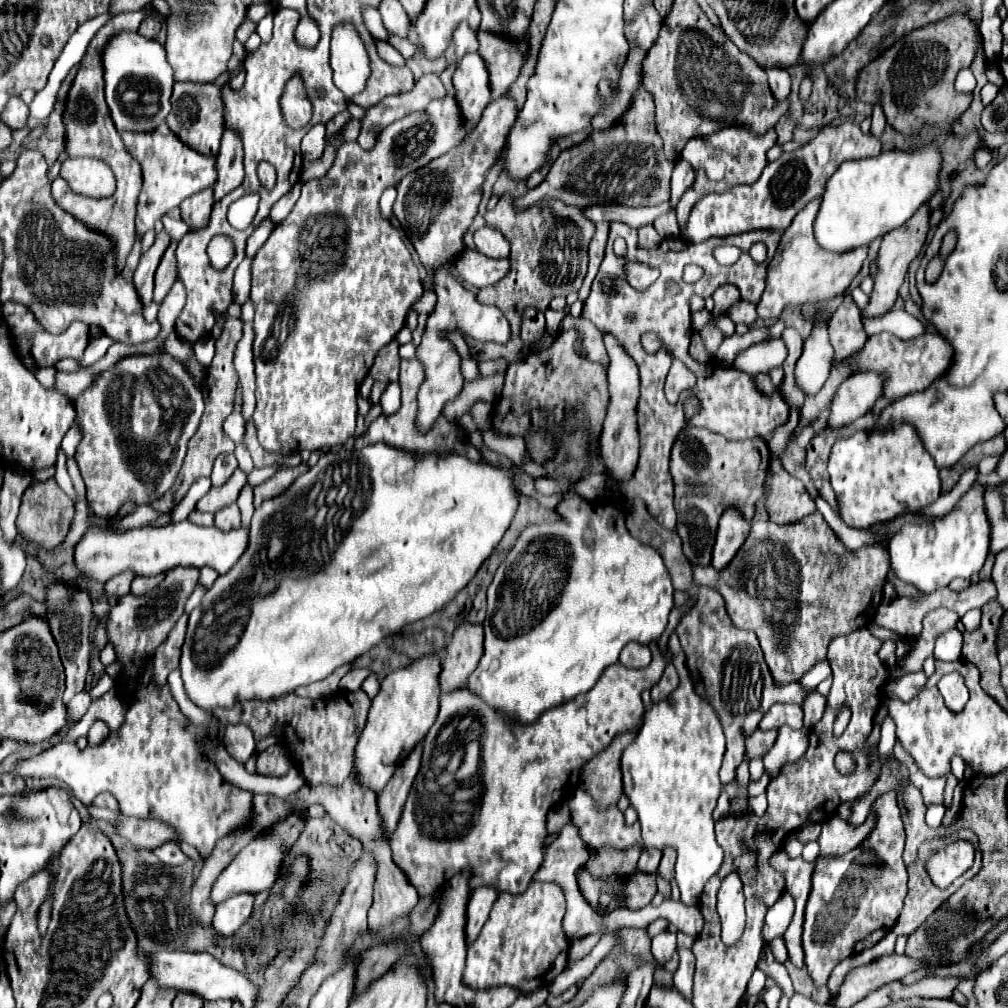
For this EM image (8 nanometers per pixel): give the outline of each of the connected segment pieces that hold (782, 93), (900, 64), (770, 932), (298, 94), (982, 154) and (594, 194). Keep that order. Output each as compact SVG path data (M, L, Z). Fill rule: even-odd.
M773 66L773 68L767 68L767 76L769 76L769 86L771 86L775 98L785 100L791 90L791 78L789 78L787 70Z
M955 12L947 18L905 34L857 76L857 96L869 104L881 102L887 124L905 136L917 136L921 124L933 124L949 132L951 122L971 104L971 96L955 92L953 82L959 70L971 66L979 46L979 32L971 20L965 20L967 14Z
M784 892L781 898L769 908L765 916L765 928L763 928L763 938L771 942L775 936L783 936L787 930L791 916L795 910L795 902L788 892Z
M289 80L283 94L283 118L291 128L303 128L311 120L311 102L299 80Z
M984 142L974 152L975 163L977 167L984 168L992 160L992 153L989 151L988 145Z
M641 78L639 92L633 96L629 110L619 118L619 122L603 132L593 130L585 142L563 150L547 178L537 188L521 196L515 202L515 208L527 208L527 204L533 204L543 196L561 200L571 198L571 204L577 208L591 204L621 204L629 208L657 206L669 200L673 168L675 162L665 158L663 142L655 128L653 96L645 90Z

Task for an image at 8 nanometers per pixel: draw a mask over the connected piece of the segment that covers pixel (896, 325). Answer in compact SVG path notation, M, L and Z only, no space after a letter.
M891 310L887 316L883 316L883 320L869 320L865 324L865 332L867 336L879 334L879 332L891 332L901 340L913 340L923 336L925 328L917 318L913 318L905 310Z

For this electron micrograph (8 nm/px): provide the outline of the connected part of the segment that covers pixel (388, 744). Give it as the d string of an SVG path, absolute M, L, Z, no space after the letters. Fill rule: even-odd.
M433 654L433 656L423 656L411 662L409 666L387 674L381 680L381 690L373 698L365 730L355 748L355 766L359 778L365 780L363 784L367 784L369 788L375 788L375 792L381 792L385 788L401 756L409 754L433 726L439 710L439 692L441 692L439 672L441 672L441 660L439 656Z

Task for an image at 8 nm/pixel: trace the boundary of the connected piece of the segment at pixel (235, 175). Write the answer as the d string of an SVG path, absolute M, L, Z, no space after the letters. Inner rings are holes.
M225 128L223 132L217 164L219 164L219 180L215 182L213 192L215 198L219 200L243 182L243 142L239 134L231 128Z

